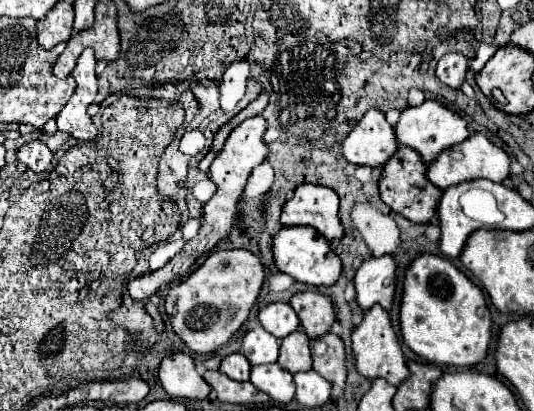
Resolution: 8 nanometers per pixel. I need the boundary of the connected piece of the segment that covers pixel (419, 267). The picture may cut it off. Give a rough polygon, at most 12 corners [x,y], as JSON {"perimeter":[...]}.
{"perimeter":[[449,259],[405,269],[399,327],[433,365],[481,363],[491,315]]}

